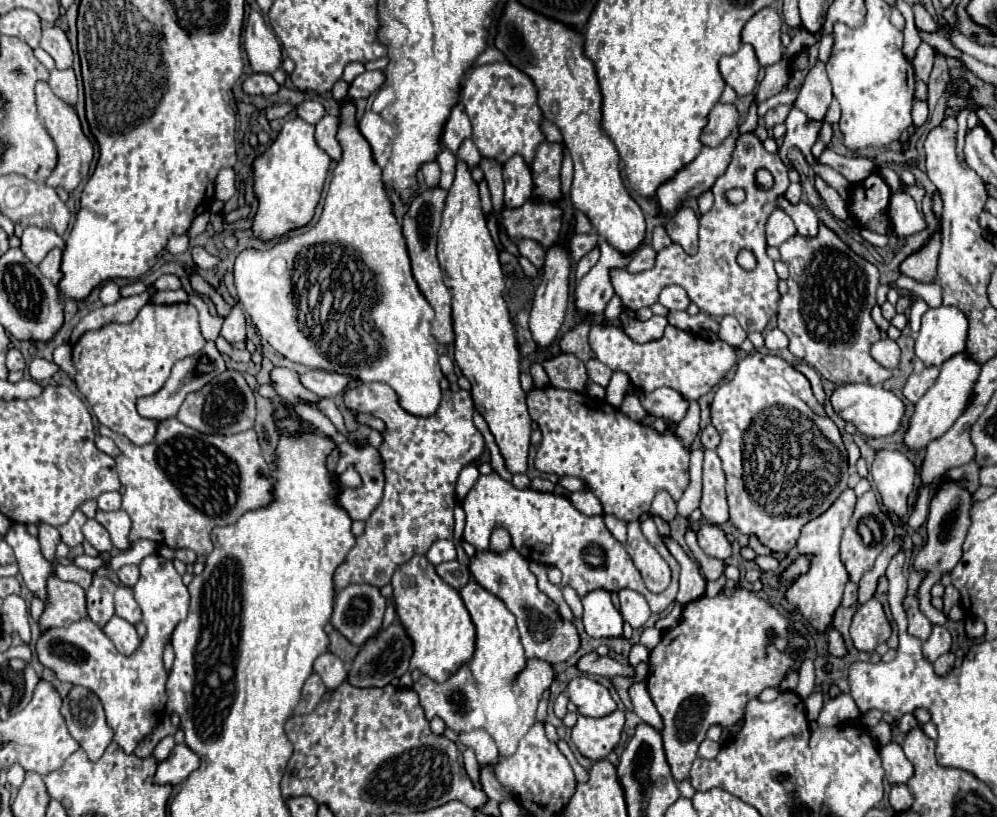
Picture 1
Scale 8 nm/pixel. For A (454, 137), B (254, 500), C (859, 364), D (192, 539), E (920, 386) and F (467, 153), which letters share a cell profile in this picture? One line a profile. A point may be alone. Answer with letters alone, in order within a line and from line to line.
A
B D
C
E
F

